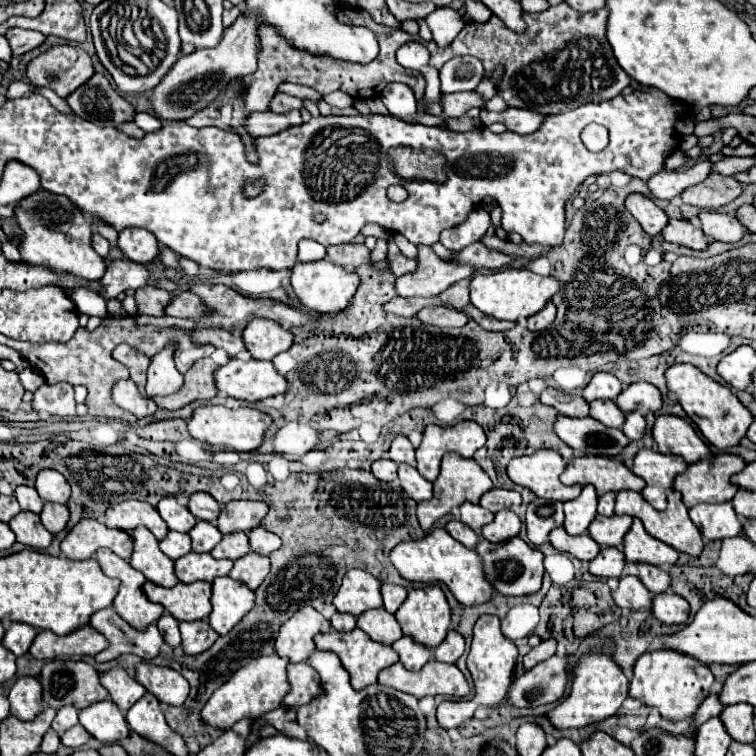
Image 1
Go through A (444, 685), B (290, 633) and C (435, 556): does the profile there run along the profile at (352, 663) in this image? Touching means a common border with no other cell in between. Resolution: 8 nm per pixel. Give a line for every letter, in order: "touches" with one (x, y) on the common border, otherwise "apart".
A: touches (385, 668)
B: touches (317, 634)
C: apart

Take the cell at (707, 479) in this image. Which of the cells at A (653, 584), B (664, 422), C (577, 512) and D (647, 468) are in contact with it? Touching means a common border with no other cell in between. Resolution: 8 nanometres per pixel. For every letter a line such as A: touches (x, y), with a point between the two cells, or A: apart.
A: apart
B: touches (700, 459)
C: apart
D: touches (679, 474)

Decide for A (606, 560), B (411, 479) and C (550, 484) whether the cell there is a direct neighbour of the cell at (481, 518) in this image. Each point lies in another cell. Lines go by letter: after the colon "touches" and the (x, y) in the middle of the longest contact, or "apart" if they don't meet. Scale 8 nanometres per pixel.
A: apart
B: apart
C: apart

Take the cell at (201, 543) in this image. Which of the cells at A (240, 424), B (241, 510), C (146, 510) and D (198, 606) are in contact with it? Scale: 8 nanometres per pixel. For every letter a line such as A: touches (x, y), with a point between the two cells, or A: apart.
A: apart
B: touches (218, 529)
C: apart
D: apart

